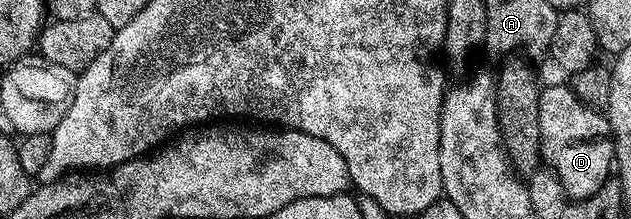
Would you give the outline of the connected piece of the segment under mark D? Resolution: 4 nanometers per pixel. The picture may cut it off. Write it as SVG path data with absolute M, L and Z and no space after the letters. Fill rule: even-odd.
M569 84L550 85L538 95L538 148L541 160L560 179L567 198L575 201L588 199L588 195L596 195L600 187L611 180L614 159L614 135L610 131L610 123L605 112L584 104L573 92Z

